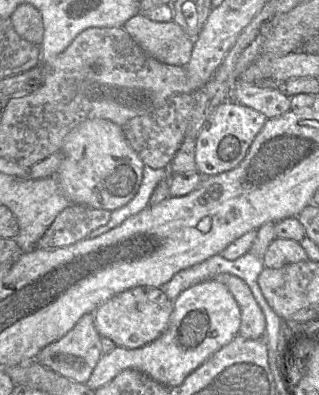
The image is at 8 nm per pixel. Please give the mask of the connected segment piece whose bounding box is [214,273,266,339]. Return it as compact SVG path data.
M228 273L219 274L214 279L229 289L240 307L241 324L238 334L247 339L262 338L266 330L265 316L246 282Z

